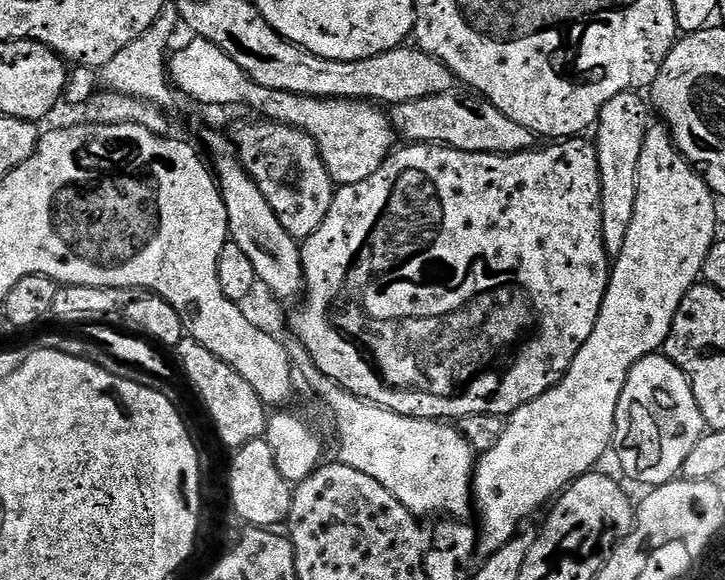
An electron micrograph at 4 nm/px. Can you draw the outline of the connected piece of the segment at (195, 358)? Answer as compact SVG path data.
M191 338L181 340L175 345L174 352L180 359L180 364L184 367L193 390L200 395L200 400L204 403L204 408L208 411L208 416L212 419L221 442L228 447L228 450L246 446L246 442L261 439L269 431L269 409L262 402L262 398L258 398L254 386L250 386L250 382L246 382L246 378L242 378L238 370L226 366L222 358L210 354L206 346Z

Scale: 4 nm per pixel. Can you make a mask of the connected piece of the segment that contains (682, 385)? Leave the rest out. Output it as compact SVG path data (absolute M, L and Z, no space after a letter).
M657 354L642 358L632 367L626 378L626 386L622 390L622 398L618 398L616 429L612 435L612 443L618 452L627 479L648 484L649 489L677 479L684 471L686 454L694 450L705 431L706 425L698 410L698 402L694 398L692 388L688 384L688 375L676 363L663 354Z

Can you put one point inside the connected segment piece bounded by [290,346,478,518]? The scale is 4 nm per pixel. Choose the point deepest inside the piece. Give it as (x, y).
(426, 464)

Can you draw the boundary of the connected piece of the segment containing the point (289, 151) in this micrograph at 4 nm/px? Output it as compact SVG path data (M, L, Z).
M256 118L253 124L240 124L230 139L240 157L242 166L258 182L258 190L262 190L262 198L270 202L270 210L282 222L288 233L302 242L318 226L322 226L322 218L332 205L334 185L314 138L302 129L289 124L279 124L271 118Z

